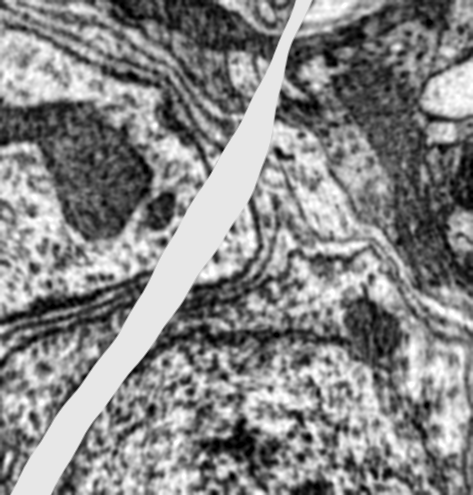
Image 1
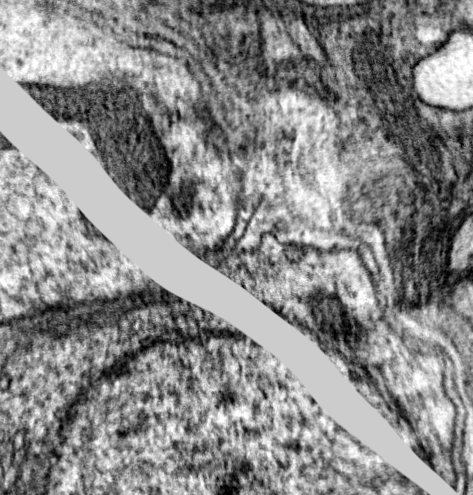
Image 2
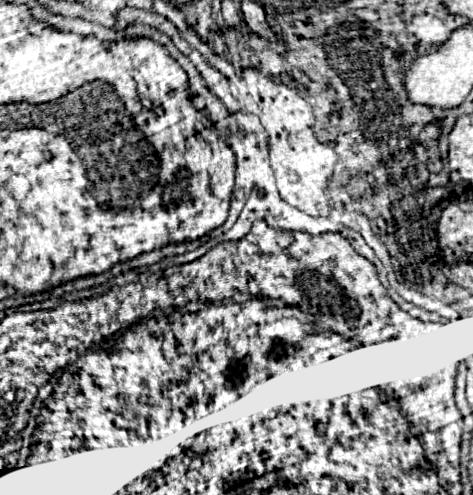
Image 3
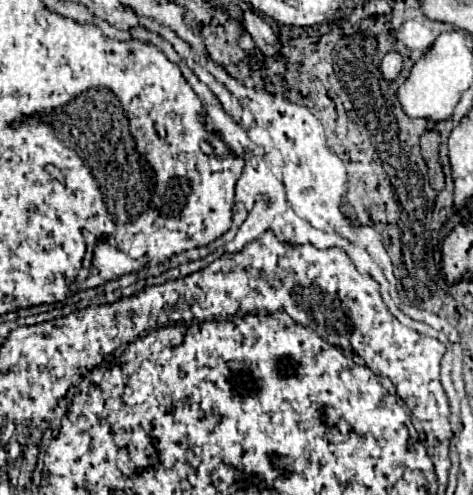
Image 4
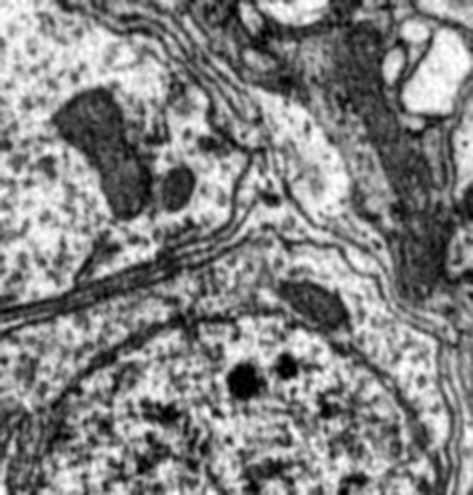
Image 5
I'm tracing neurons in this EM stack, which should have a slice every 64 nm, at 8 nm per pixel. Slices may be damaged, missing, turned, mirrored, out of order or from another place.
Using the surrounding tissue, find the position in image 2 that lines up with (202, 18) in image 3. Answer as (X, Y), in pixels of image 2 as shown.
(234, 30)

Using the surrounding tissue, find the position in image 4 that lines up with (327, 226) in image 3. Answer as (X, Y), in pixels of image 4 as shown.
(333, 243)

